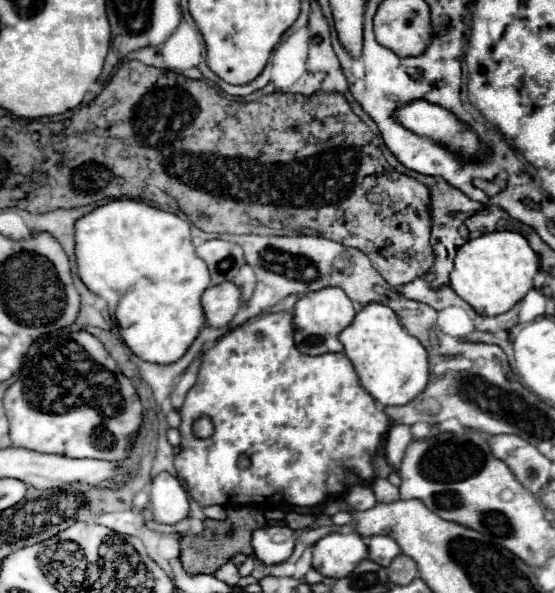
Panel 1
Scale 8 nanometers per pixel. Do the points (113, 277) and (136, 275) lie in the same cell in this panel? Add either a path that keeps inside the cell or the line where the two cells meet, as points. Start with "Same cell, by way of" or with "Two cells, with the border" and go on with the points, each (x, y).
Same cell, by way of (124, 275)

